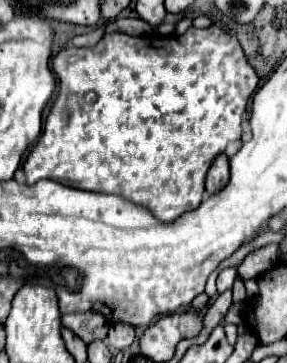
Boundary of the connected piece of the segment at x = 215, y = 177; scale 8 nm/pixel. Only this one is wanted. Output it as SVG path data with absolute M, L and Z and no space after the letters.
M221 153L215 157L215 161L207 173L205 189L207 189L207 193L215 193L221 187L225 187L227 181L229 181L229 157L225 153Z

